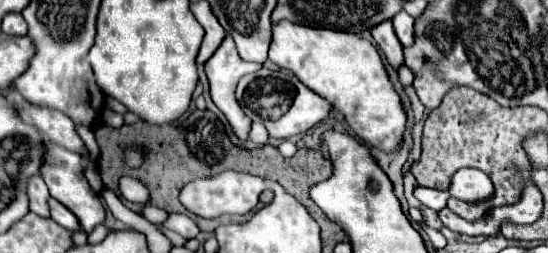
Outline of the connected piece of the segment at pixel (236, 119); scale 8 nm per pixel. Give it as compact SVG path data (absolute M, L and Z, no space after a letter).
M226 34L220 48L206 62L206 76L210 80L212 100L226 116L228 124L232 126L232 132L240 140L248 140L252 120L240 108L234 92L236 92L238 80L250 72L258 72L258 64L242 62L242 58L238 58L234 40L230 34Z

